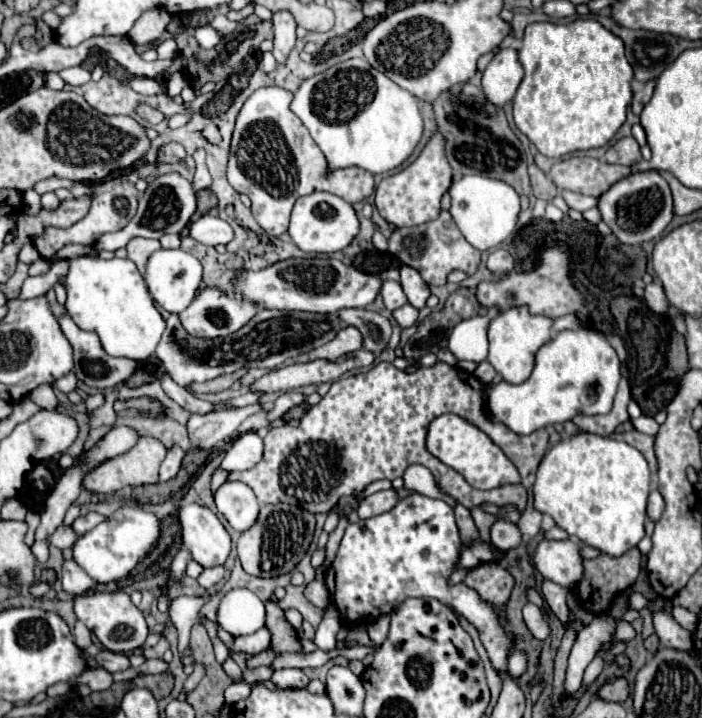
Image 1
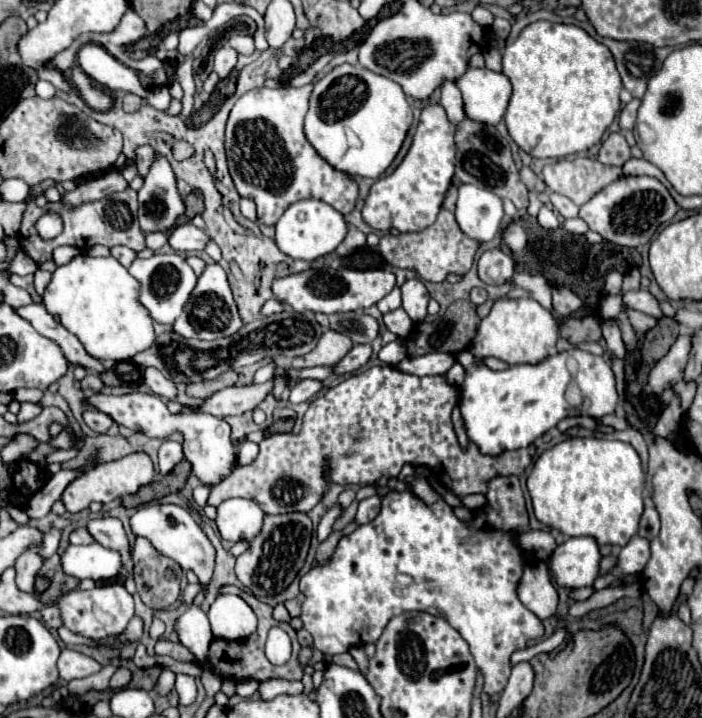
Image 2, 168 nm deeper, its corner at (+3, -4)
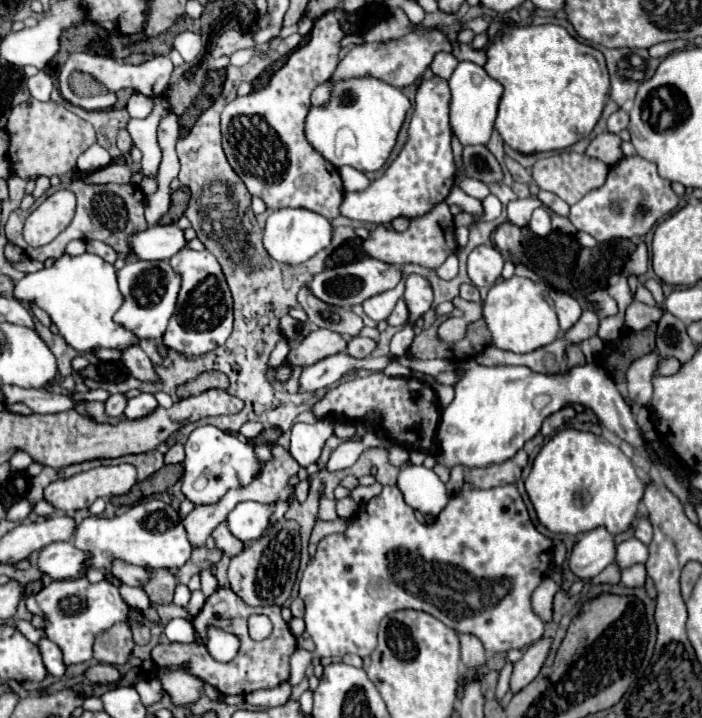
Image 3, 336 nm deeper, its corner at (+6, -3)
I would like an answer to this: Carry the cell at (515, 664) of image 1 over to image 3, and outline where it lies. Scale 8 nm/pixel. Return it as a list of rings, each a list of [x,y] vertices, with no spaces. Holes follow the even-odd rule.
[[[630,538],[622,544],[618,544],[618,552],[616,552],[616,562],[620,564],[620,568],[628,568],[632,564],[644,564],[648,560],[648,546],[642,544],[636,538]]]

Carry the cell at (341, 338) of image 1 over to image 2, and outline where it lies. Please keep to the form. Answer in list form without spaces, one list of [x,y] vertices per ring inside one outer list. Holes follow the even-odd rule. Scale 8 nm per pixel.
[[[327,331],[321,339],[319,345],[307,353],[307,357],[295,357],[293,367],[303,369],[303,367],[317,367],[317,365],[333,365],[335,361],[341,361],[349,349],[353,347],[353,341],[337,331]]]

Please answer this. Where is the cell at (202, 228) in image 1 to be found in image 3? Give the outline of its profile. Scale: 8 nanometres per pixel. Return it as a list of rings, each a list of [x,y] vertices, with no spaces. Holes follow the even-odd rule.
[[[158,224],[128,236],[128,248],[138,260],[170,260],[184,246],[184,232],[176,224]]]

